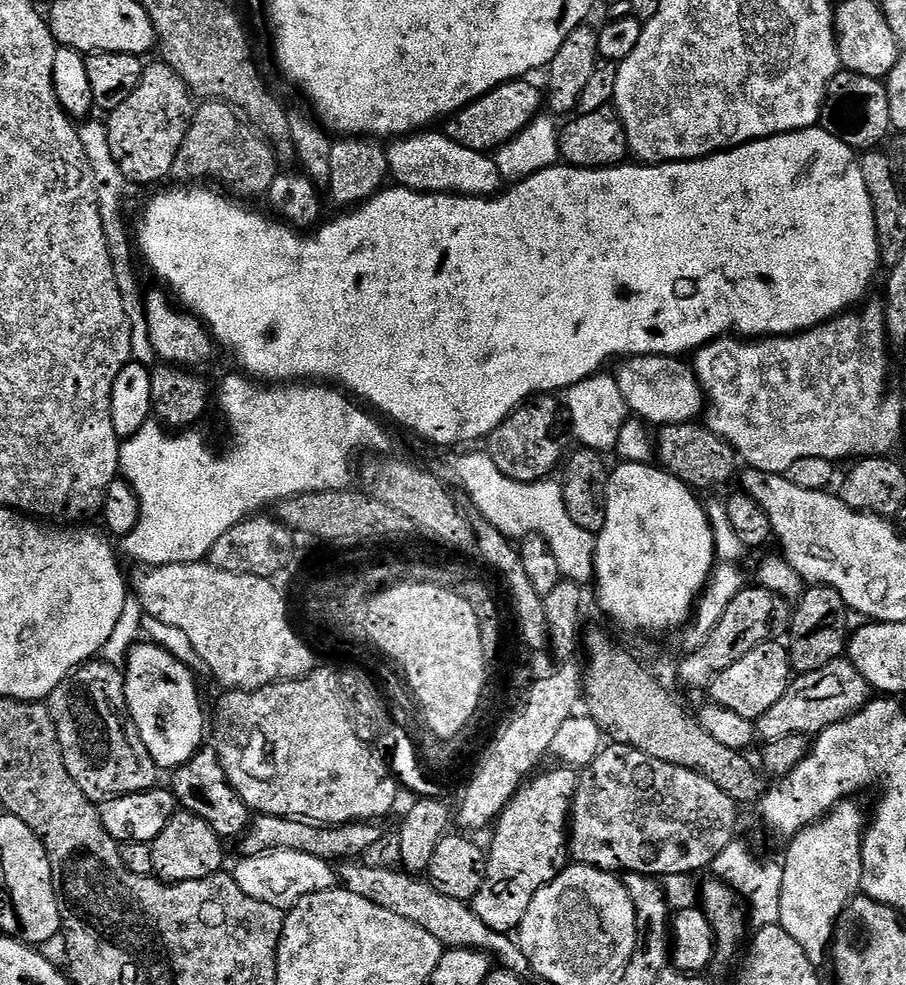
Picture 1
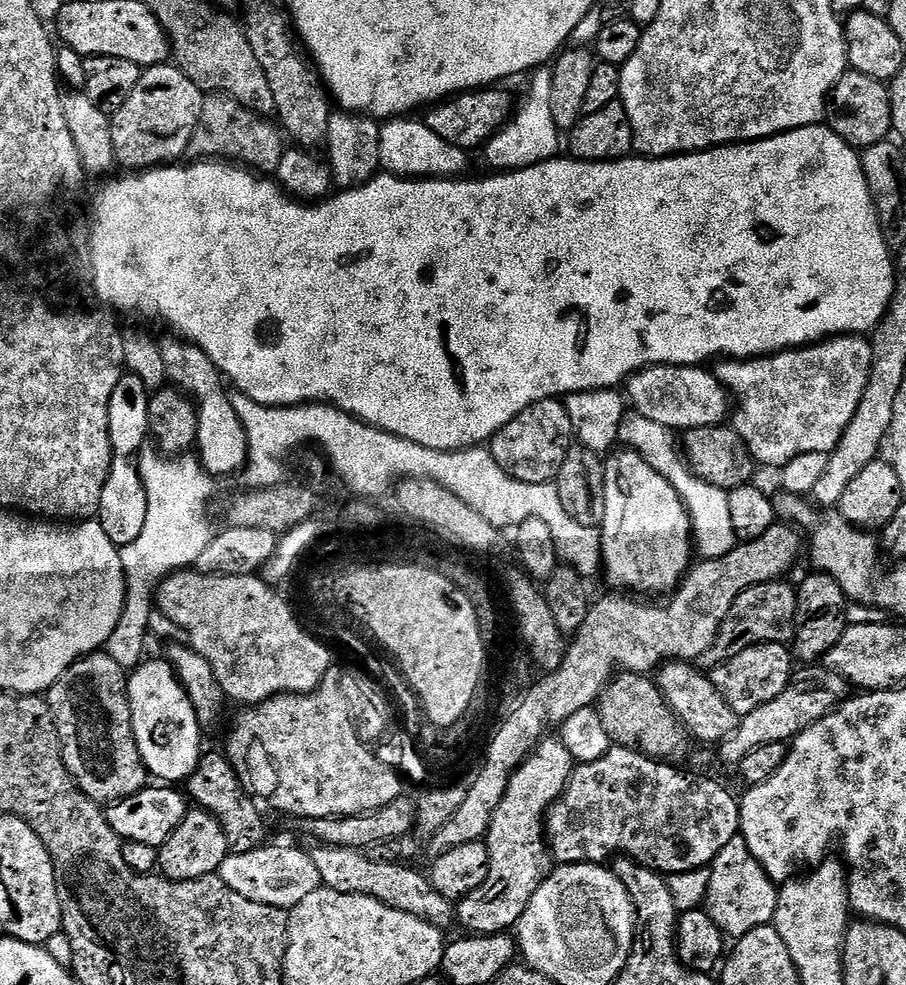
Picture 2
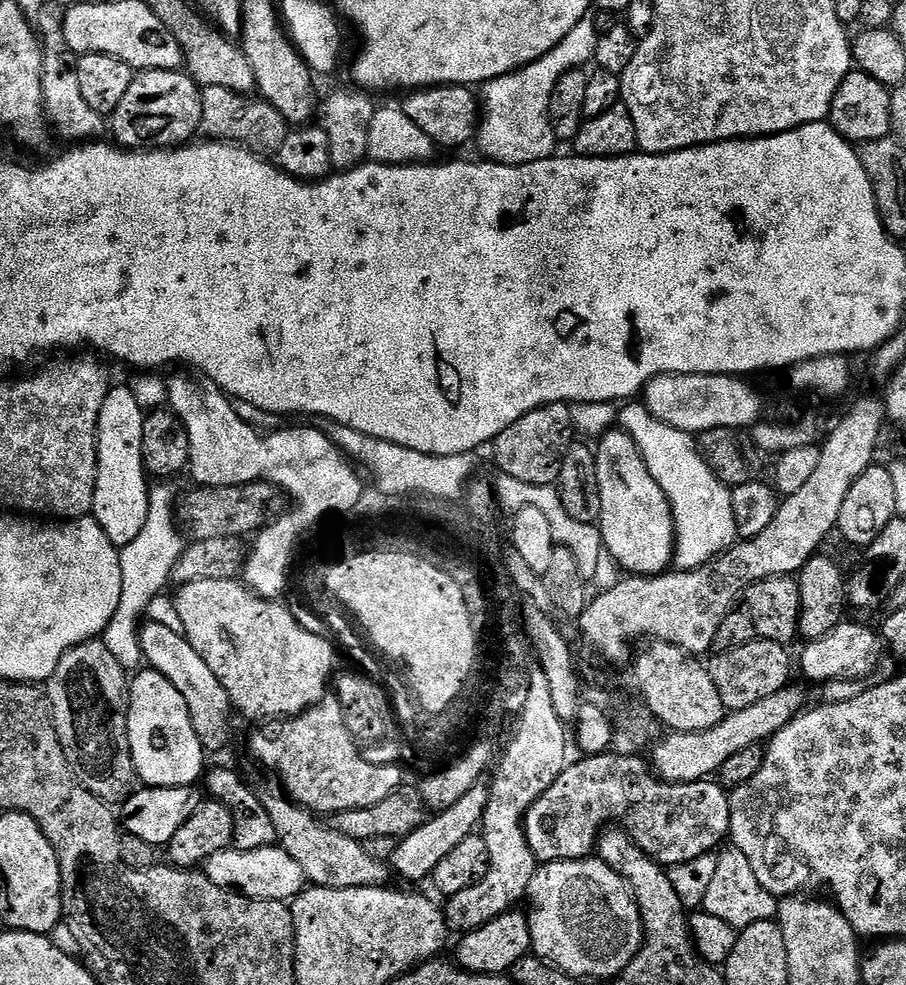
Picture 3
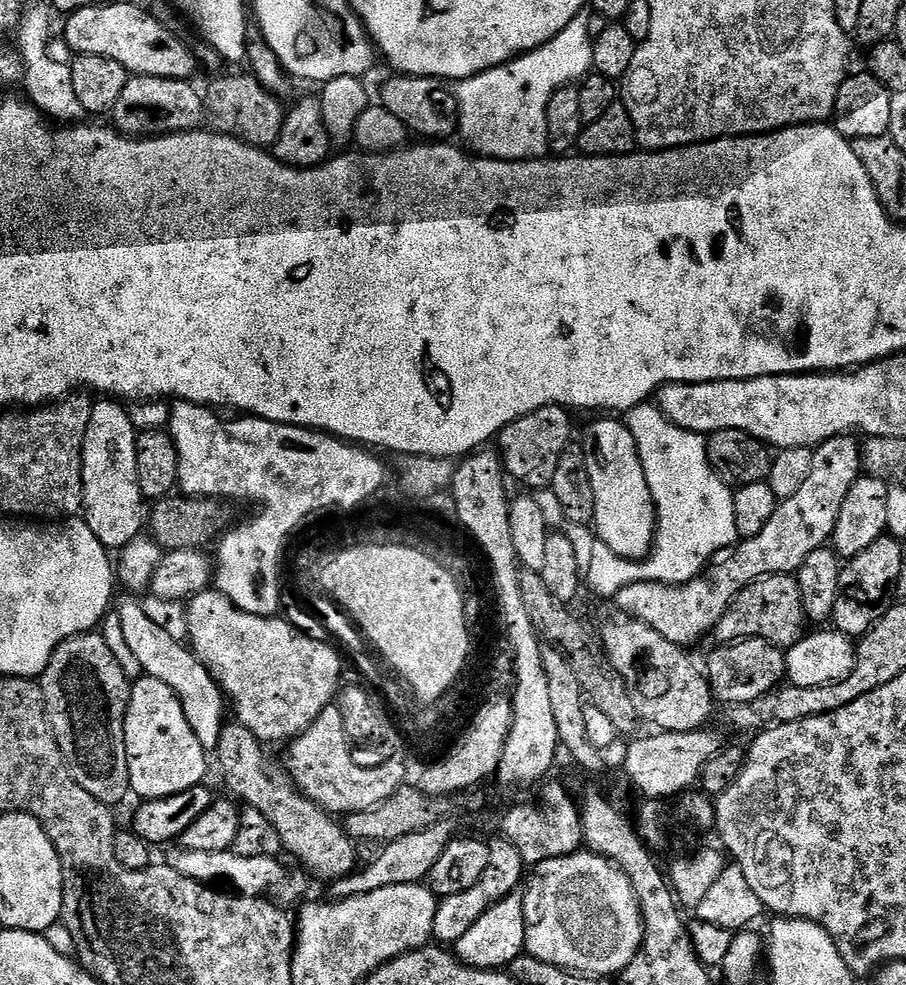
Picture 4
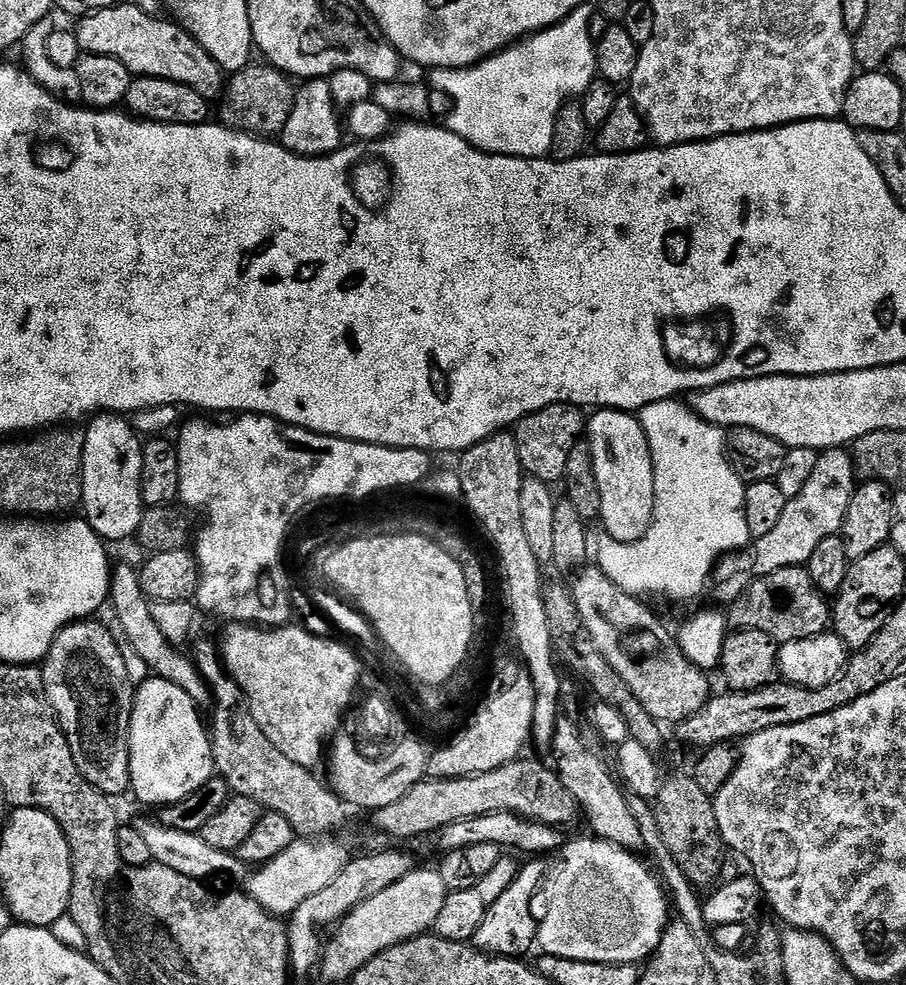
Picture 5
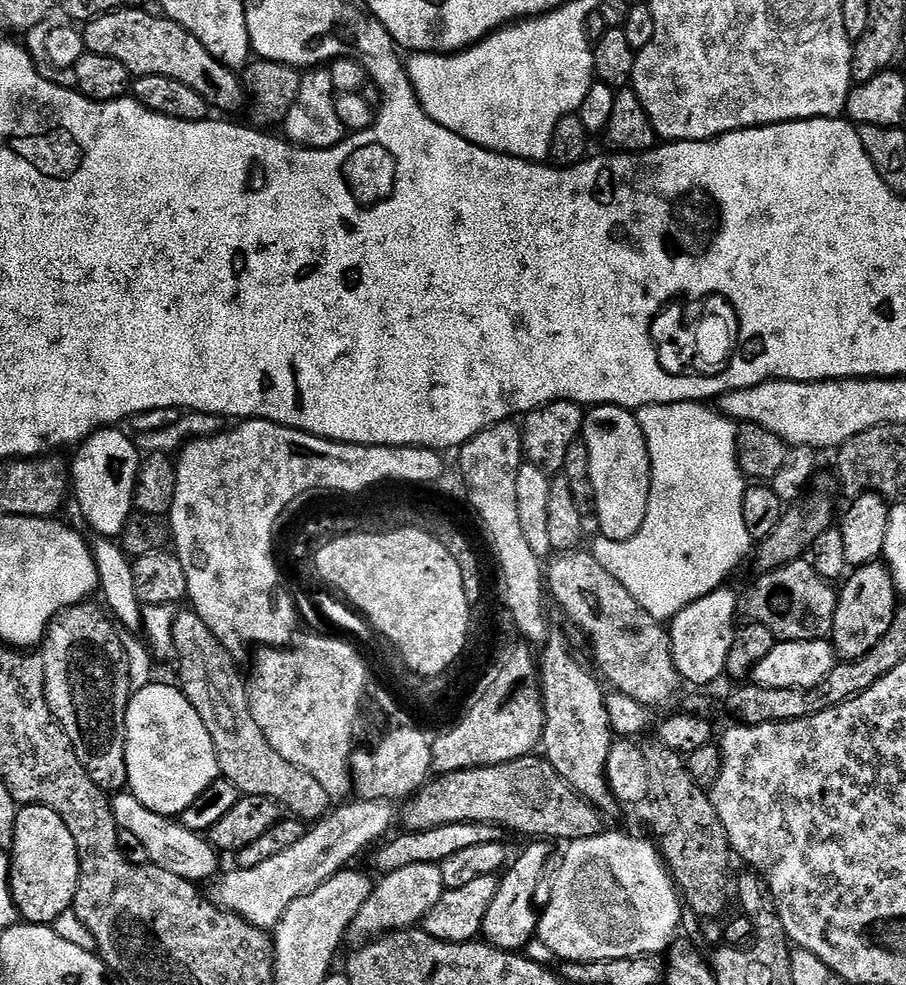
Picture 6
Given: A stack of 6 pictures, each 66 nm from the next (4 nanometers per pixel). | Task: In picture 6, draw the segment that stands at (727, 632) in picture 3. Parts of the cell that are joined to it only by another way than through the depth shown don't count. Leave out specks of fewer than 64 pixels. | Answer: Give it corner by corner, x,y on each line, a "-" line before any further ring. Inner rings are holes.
807,559
793,560
791,564
783,564
772,572
757,575
757,580
742,596
742,612
754,624
766,626
776,635
777,641
782,640
823,640
831,637
834,626
834,610
836,609
837,589
829,581
824,580

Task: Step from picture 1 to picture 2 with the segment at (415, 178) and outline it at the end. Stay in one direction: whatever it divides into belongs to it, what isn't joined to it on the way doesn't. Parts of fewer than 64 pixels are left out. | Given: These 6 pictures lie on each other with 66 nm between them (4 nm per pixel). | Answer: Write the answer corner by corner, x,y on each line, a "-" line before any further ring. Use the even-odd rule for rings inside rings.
410,116
393,117
380,126
380,167
391,176
404,179
455,179
461,177
468,164
467,151
440,138
425,121

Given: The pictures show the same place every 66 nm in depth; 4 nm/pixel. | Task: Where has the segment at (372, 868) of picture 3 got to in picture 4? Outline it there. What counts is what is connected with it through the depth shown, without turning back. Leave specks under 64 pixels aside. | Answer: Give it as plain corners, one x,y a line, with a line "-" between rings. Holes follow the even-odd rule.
239,722
225,723
222,738
214,752
215,755
220,755
224,776
228,779
229,786
237,792
235,795
241,801
246,800
244,802
251,808
265,808
268,819
282,838
283,851
297,856
322,879
335,882
355,872
358,867
357,841
353,840
337,821
335,824
332,821
335,819
315,800
305,796
293,779
291,771
287,767
279,768
264,753
264,748
265,745
246,725

